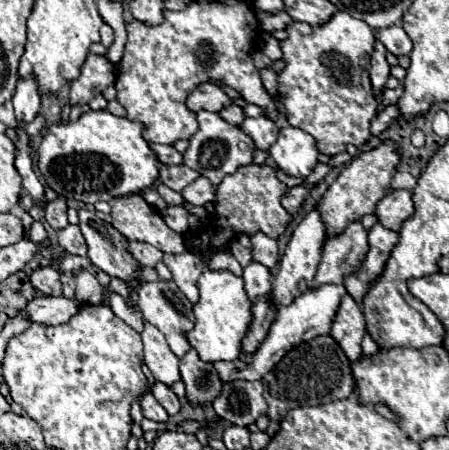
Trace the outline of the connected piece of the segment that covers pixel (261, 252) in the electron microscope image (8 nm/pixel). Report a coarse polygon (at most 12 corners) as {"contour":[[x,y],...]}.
{"contour":[[264,233],[252,237],[254,261],[272,269],[278,243]]}

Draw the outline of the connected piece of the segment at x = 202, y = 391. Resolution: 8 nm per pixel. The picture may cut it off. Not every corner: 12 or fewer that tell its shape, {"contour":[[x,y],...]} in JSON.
{"contour":[[192,349],[180,359],[186,399],[200,407],[224,387]]}

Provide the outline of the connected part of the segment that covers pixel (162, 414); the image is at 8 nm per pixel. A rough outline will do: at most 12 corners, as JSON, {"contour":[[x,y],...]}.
{"contour":[[152,393],[142,397],[142,413],[146,419],[166,423],[168,413]]}

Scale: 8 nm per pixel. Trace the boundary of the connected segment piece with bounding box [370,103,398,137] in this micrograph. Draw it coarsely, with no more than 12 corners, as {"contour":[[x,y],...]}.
{"contour":[[396,103],[388,106],[370,126],[378,137],[398,113]]}

